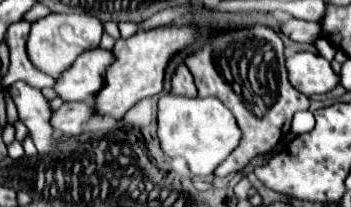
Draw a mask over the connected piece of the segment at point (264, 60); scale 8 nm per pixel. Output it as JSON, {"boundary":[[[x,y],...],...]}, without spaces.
{"boundary":[[[255,24],[251,28],[215,36],[199,52],[189,56],[185,64],[195,78],[199,96],[219,98],[233,112],[239,128],[243,130],[241,144],[215,170],[215,176],[239,172],[253,156],[271,150],[289,132],[293,114],[309,108],[309,98],[297,92],[287,80],[283,42],[269,26]]]}

